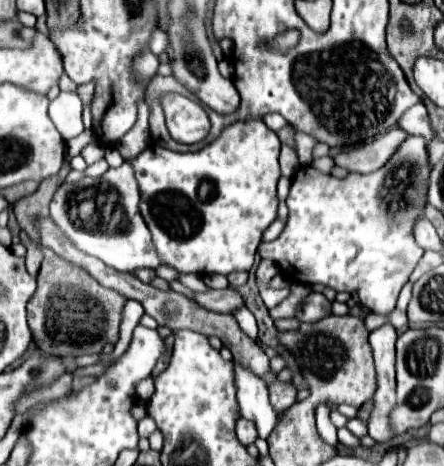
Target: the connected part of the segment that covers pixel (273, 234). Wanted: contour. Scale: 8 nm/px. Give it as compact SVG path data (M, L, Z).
M276 219L276 221L264 231L262 241L274 241L274 239L282 233L282 229L284 229L284 221L282 221L282 219Z

